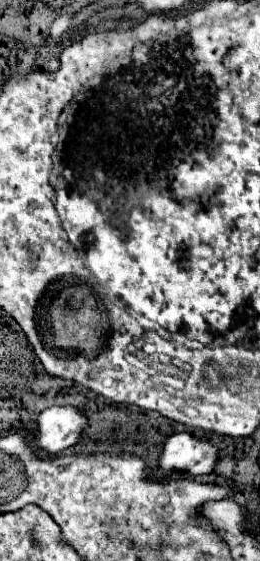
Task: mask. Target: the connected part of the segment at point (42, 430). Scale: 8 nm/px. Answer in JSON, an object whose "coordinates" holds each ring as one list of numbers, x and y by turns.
{"coordinates":[[49,407,37,417,35,443,45,453,57,455,77,443,85,423,85,415,75,407]]}

